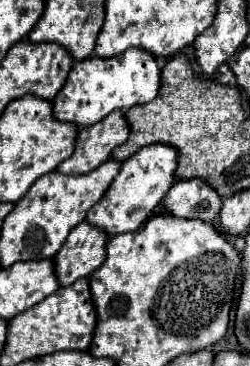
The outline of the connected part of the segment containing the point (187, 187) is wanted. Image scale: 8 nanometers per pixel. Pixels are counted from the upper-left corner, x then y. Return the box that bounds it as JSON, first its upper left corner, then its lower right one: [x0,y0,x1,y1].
[165,180,223,224]

